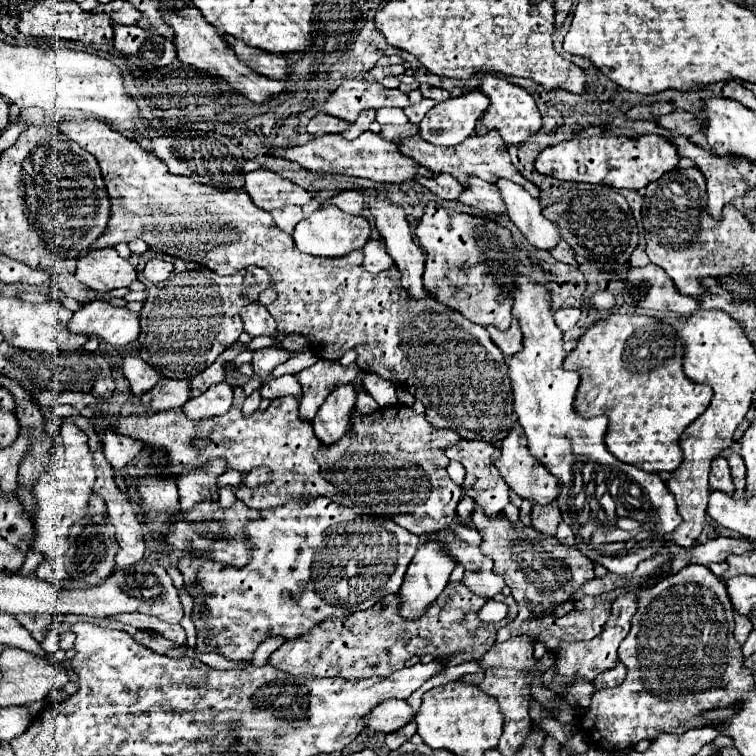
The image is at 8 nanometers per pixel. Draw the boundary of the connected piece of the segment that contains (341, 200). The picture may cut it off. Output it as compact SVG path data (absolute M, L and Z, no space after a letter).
M346 189L346 191L338 193L336 197L324 201L324 205L328 205L328 203L340 207L346 213L362 213L362 209L366 209L364 195L360 191L354 191L354 189Z

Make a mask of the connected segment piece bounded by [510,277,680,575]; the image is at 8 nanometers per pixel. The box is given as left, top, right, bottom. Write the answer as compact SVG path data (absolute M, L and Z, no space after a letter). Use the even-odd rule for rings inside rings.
M518 277L512 297L512 315L520 323L524 349L512 355L510 379L514 411L528 437L528 447L532 455L540 459L554 477L558 477L562 491L556 503L560 505L562 521L574 531L578 549L594 563L608 567L610 573L630 575L640 561L650 559L668 545L664 537L680 525L676 499L656 473L646 473L634 465L626 465L608 451L604 441L608 419L604 415L594 419L576 415L574 399L580 375L558 367L562 365L566 351L562 331L554 323L550 311L550 293L546 287L526 277ZM618 527L620 531L610 535L608 529ZM644 547L650 551L640 555L640 549Z

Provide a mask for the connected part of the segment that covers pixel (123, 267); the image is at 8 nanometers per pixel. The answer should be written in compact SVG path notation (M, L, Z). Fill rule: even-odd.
M114 247L92 249L78 259L76 279L94 291L110 291L128 287L136 279L136 269Z

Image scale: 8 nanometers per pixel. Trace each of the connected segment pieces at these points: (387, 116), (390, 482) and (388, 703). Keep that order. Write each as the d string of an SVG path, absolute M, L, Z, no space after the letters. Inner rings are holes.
M390 107L390 109L380 109L380 111L376 111L376 121L378 121L380 125L404 125L404 123L408 123L408 117L404 115L402 109Z
M234 387L234 403L228 413L212 419L188 419L182 409L172 411L160 411L152 415L142 417L122 417L114 423L114 429L122 435L132 435L132 439L144 441L152 449L162 449L168 453L168 469L164 473L180 475L182 465L188 467L200 467L206 465L212 457L226 457L228 467L248 473L254 467L266 465L272 469L274 477L270 483L264 483L256 489L246 489L244 483L236 487L236 497L244 501L252 509L274 509L288 501L312 501L316 497L328 497L334 499L340 505L348 507L360 507L366 505L366 509L378 509L378 515L396 515L396 513L414 513L414 515L426 515L432 521L430 531L442 531L452 523L456 515L456 505L462 497L462 487L456 485L448 473L448 457L444 455L446 447L460 441L460 435L452 429L434 429L426 421L424 415L416 415L412 407L406 405L394 405L374 411L372 415L360 415L356 413L356 431L348 435L348 439L342 439L336 443L336 447L324 447L316 435L312 435L312 423L304 423L298 417L298 403L294 397L282 397L271 402L264 411L256 410L250 417L242 415L242 403L244 403L244 391L242 387ZM194 437L206 437L210 439L210 445L204 451L198 451L190 445Z
M386 699L378 707L374 707L366 717L364 723L372 731L392 733L398 727L404 727L414 717L414 711L406 701L400 699Z

